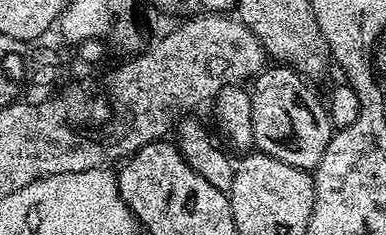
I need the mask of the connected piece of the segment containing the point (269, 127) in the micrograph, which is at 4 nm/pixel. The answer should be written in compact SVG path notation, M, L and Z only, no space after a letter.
M269 65L260 75L252 80L249 96L251 97L251 129L253 147L262 155L270 155L300 171L312 172L323 157L327 145L335 130L329 122L329 113L324 102L317 100L317 95L308 87L306 80L290 67Z

